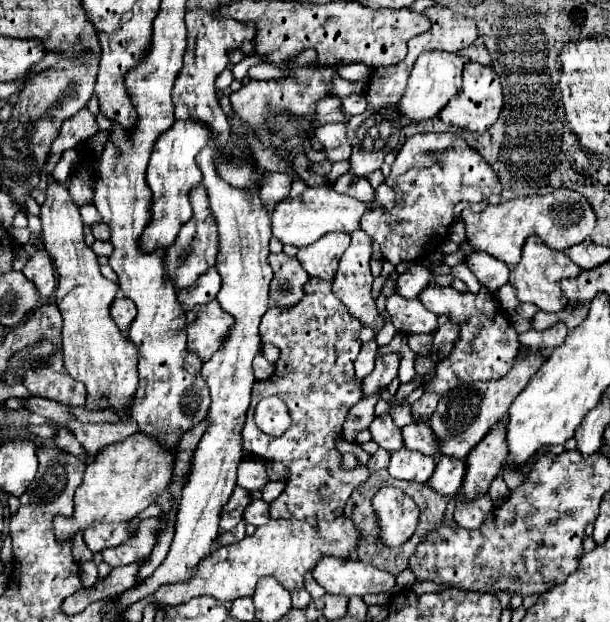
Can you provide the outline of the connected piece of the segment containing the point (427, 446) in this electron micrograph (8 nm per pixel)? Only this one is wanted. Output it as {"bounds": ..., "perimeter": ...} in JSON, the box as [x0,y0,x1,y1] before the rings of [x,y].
{"bounds":[402,424,438,456],"perimeter":[[[408,424],[402,428],[402,440],[404,440],[404,448],[408,450],[416,450],[422,454],[430,454],[436,456],[438,454],[438,444],[434,438],[434,432],[430,430],[428,424]]]}

